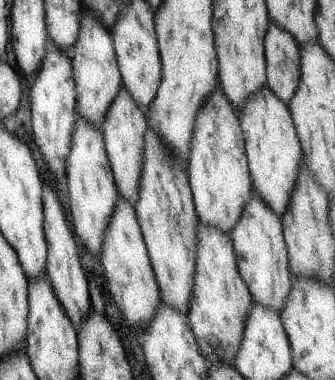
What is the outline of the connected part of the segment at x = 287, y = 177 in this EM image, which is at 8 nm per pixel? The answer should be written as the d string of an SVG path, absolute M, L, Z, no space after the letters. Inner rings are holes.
M262 84L255 92L244 98L238 106L236 117L240 122L251 185L262 195L268 207L280 217L292 191L302 155L286 103L266 84Z

